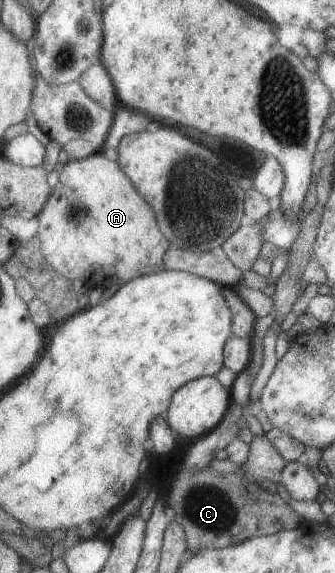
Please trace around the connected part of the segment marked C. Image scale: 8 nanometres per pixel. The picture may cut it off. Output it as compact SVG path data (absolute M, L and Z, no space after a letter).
M263 435L262 437L253 436L246 461L239 465L235 472L223 474L210 466L206 466L205 469L181 468L169 489L169 512L171 518L179 523L185 533L187 549L196 551L200 548L225 548L256 536L269 536L282 530L290 530L302 523L302 517L282 498L279 498L270 487L266 490L257 485L259 480L265 481L269 485L278 482L285 462L285 459Z

